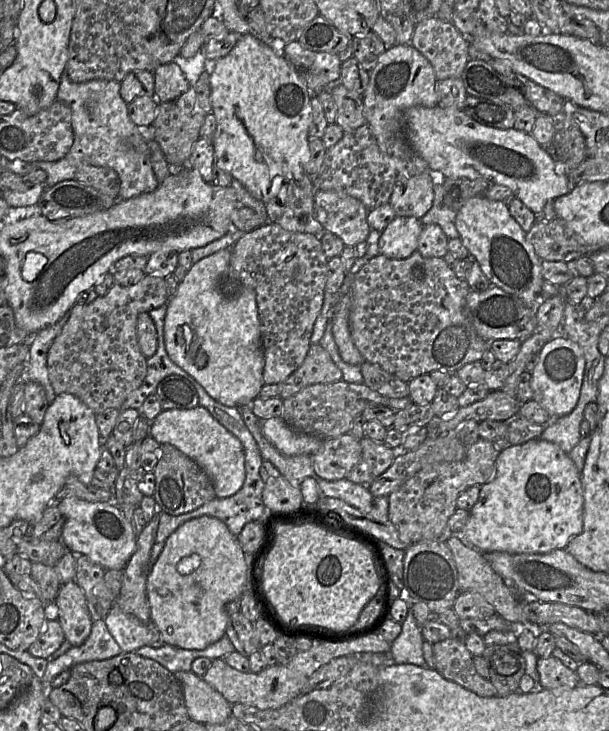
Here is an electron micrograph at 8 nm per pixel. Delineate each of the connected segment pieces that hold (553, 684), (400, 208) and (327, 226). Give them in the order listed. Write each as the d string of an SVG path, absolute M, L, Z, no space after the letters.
M552 655L538 659L537 671L539 686L543 689L555 689L562 686L573 688L581 684L577 673Z
M427 172L412 177L397 174L389 201L396 216L421 219L432 207L433 185Z
M316 190L314 209L324 231L334 233L345 245L367 241L371 230L367 222L369 210L360 200L335 190Z

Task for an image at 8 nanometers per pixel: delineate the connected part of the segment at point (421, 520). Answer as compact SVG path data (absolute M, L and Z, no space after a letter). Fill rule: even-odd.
M480 438L466 446L466 456L462 461L427 465L392 492L388 496L388 518L397 528L400 539L408 545L422 540L438 540L458 508L456 502L460 493L492 479L500 451L490 441Z

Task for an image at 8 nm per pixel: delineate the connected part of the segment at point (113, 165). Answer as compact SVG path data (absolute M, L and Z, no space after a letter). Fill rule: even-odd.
M65 70L61 76L57 100L71 109L74 142L69 152L59 160L28 162L35 165L35 169L41 168L47 173L46 187L75 179L77 170L84 164L90 164L116 171L120 179L120 199L126 200L157 188L159 183L151 165L149 144L128 115L128 103L120 95L120 82L96 79L75 83Z

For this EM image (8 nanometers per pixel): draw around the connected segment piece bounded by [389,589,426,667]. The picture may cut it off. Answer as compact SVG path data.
M406 589L403 590L399 598L404 599L409 604L409 612L402 623L402 630L399 636L391 642L389 655L397 664L412 664L420 667L426 666L423 656L424 638L421 626L415 619L411 611L411 604L414 600Z

